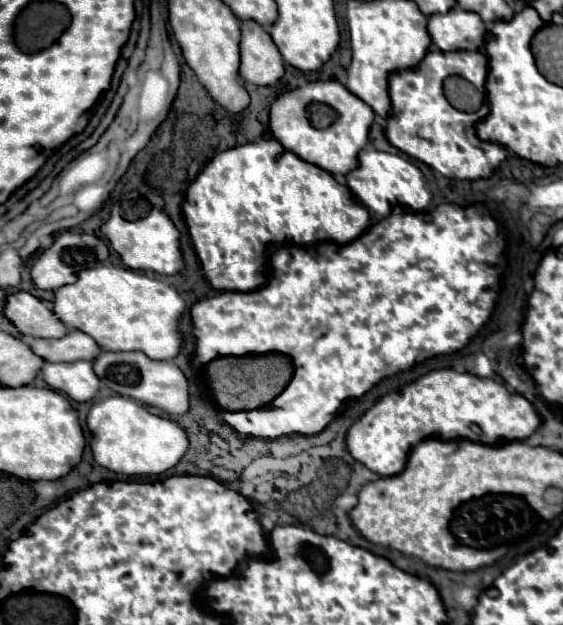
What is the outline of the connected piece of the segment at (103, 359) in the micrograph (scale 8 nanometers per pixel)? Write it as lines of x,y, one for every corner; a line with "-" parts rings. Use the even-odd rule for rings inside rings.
102,351
94,361
94,371
100,377
100,381
112,391
136,399
140,403
160,407
168,415
184,415
190,409
188,379
174,361
154,361
140,351

